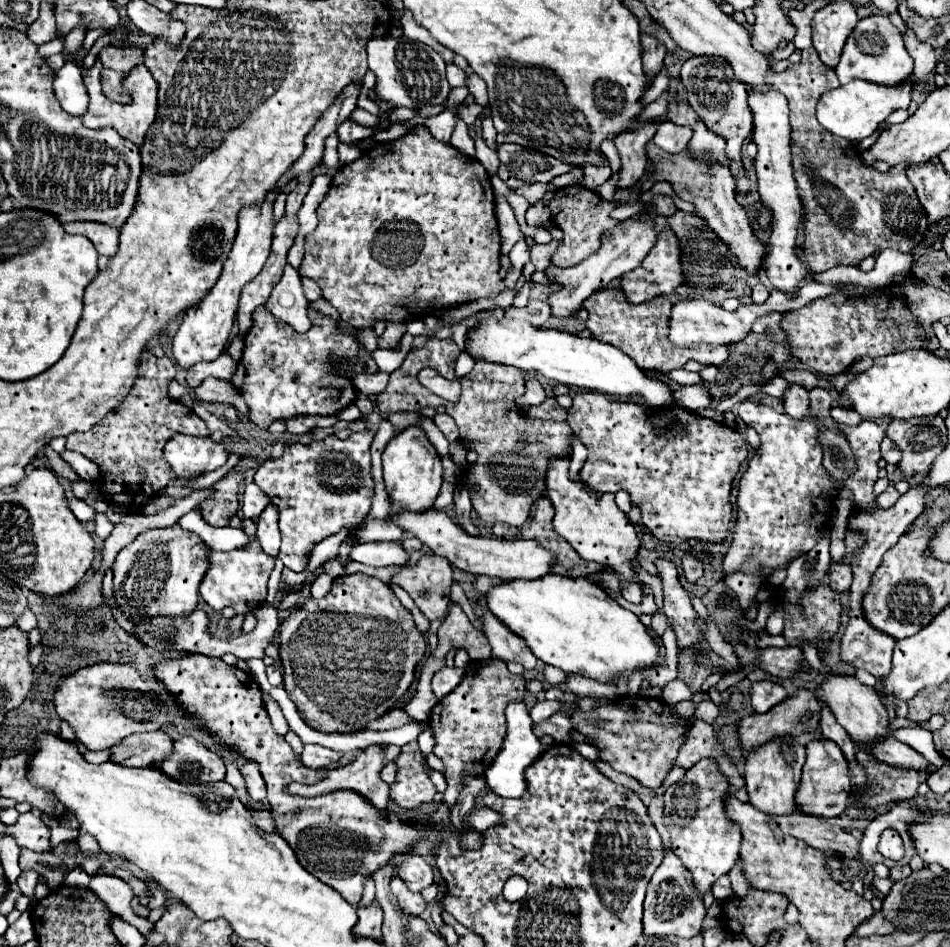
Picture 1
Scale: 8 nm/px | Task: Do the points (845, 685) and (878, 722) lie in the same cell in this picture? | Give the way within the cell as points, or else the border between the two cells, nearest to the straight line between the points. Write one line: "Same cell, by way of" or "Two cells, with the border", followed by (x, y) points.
Same cell, by way of (862, 704)

